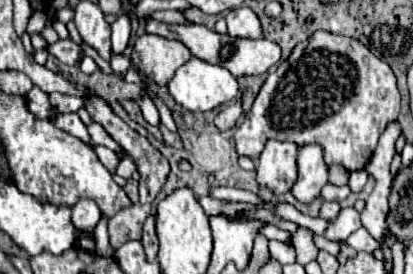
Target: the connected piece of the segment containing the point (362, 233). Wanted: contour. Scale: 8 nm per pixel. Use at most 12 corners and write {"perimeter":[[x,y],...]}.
{"perimeter":[[364,227],[347,238],[346,243],[357,252],[373,252],[389,240],[389,232],[373,240]]}

